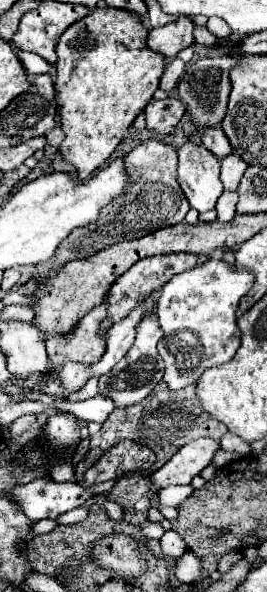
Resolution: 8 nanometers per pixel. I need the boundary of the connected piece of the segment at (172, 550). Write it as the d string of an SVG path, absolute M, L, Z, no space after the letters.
M166 531L160 539L162 552L171 557L181 557L186 551L186 545L182 536L174 531Z

